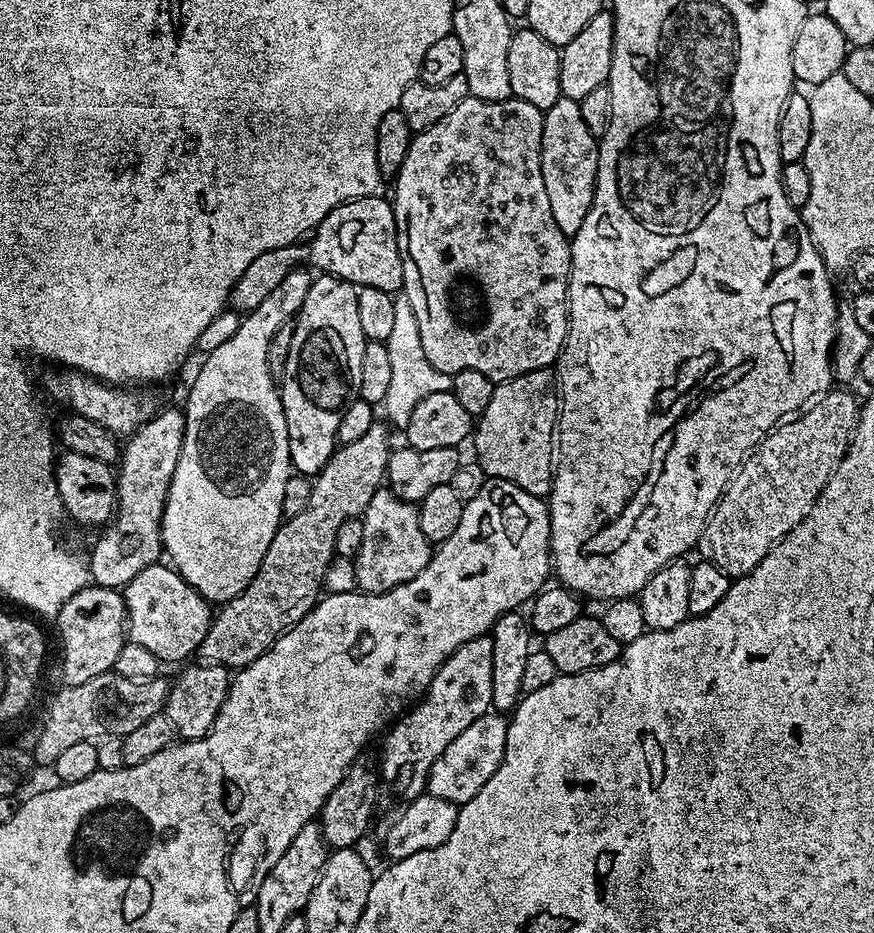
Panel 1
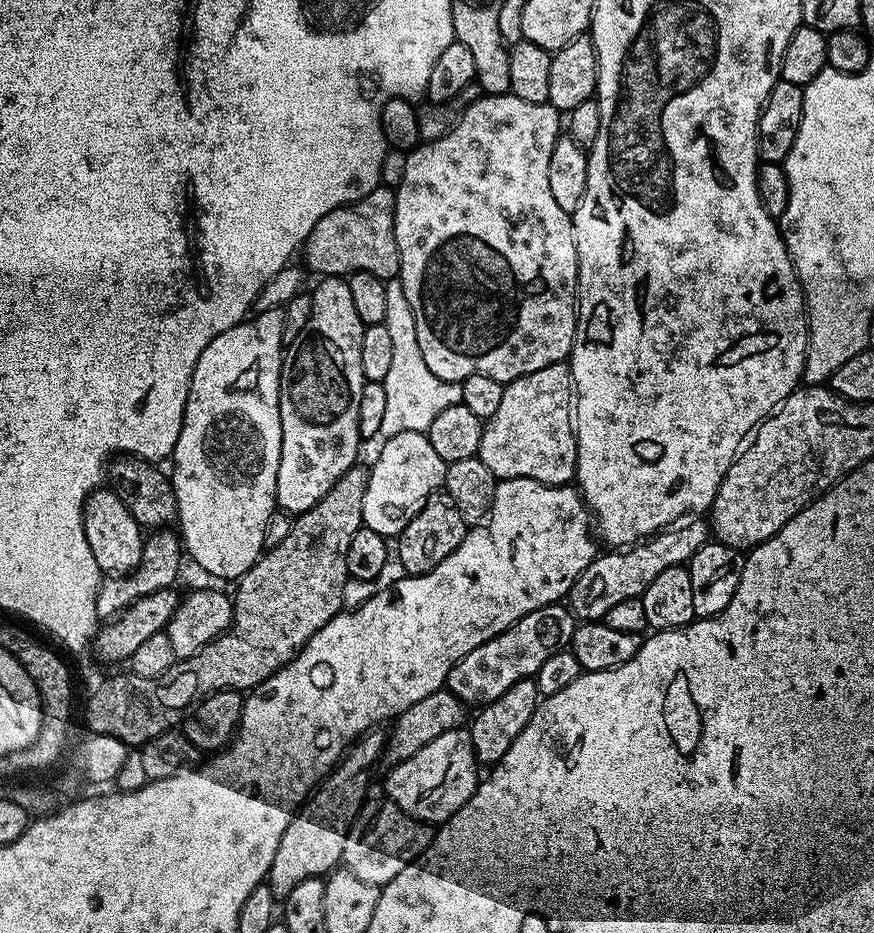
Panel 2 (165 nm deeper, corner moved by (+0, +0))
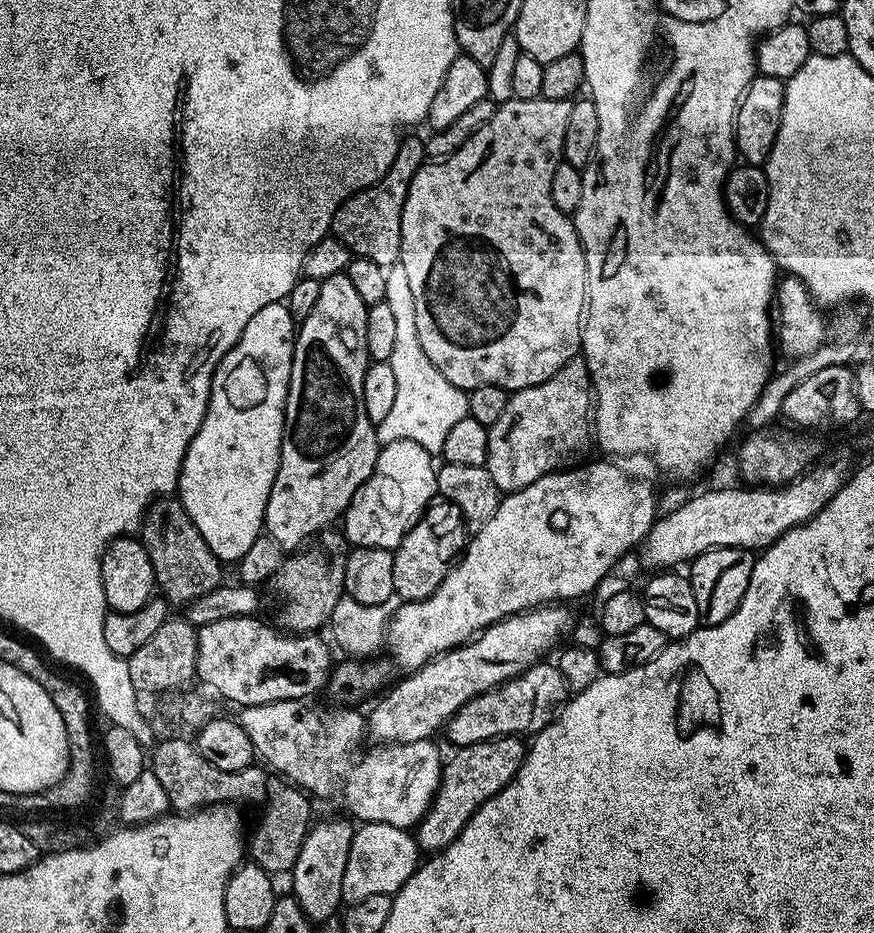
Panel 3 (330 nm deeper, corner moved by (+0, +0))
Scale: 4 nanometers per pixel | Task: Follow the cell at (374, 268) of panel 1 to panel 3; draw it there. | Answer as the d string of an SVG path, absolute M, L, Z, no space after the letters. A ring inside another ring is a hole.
M405 135L398 146L398 154L394 154L394 162L390 166L390 170L386 170L386 174L382 174L379 182L365 186L360 192L355 192L353 196L347 196L342 202L342 206L338 206L332 219L330 232L333 237L346 245L353 257L370 258L370 262L378 262L378 266L382 266L385 270L391 269L394 264L399 264L402 250L402 234L400 233L402 210L406 202L406 194L410 190L410 182L424 163L426 163L424 140L421 137Z

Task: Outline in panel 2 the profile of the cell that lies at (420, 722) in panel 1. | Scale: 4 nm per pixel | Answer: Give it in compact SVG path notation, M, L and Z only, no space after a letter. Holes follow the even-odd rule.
M567 603L547 604L514 622L502 634L482 642L475 650L470 650L466 658L462 658L450 670L447 691L453 692L457 700L465 705L483 706L494 698L506 694L510 686L519 680L531 680L538 670L542 670L542 662L550 658L550 654L561 651L571 645L572 635L577 626L577 619Z

